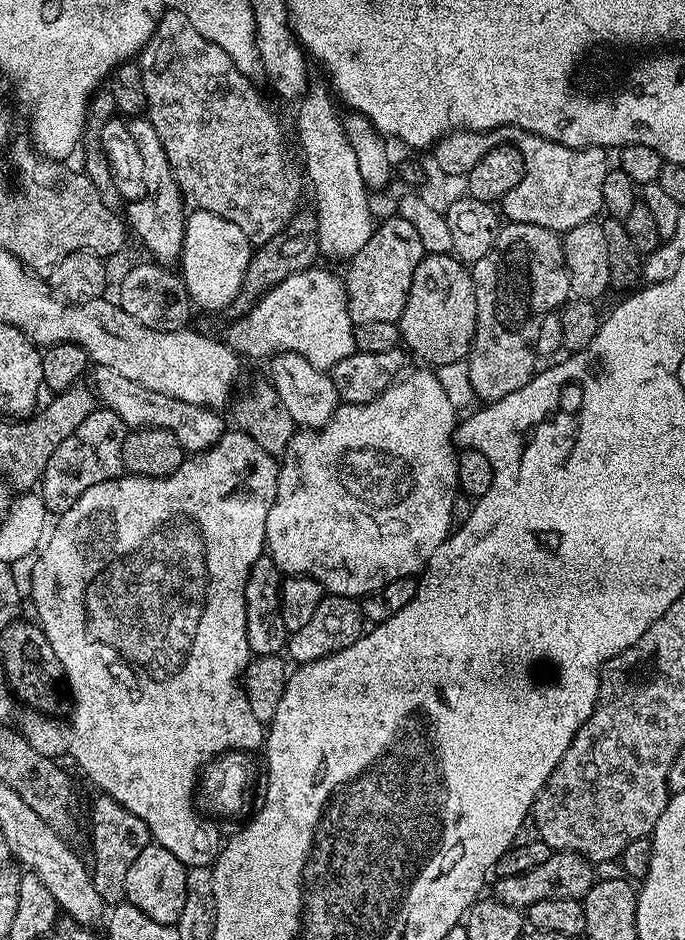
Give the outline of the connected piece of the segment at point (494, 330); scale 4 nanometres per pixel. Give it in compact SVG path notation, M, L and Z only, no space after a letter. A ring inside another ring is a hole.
M508 222L496 235L490 254L478 258L470 271L476 299L476 333L466 357L468 384L480 402L495 402L506 398L506 394L514 394L514 390L522 390L538 371L538 326L542 326L546 314L557 311L569 299L572 290L564 261L564 245L561 237L549 228Z

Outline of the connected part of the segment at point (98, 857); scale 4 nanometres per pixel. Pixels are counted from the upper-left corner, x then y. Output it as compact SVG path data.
M103 794L97 795L92 804L92 860L90 871L94 890L104 899L105 905L115 906L126 900L126 874L130 866L146 850L148 844L153 843L150 830L138 814L130 814L126 806L118 806L114 798Z

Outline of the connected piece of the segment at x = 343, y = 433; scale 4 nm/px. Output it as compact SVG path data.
M420 366L417 372L409 371L401 375L396 383L386 389L376 400L365 404L341 403L340 407L321 428L315 430L300 430L288 443L284 451L282 463L279 465L278 490L274 502L270 506L270 514L266 514L266 545L267 555L271 556L281 573L288 576L308 576L324 587L325 593L334 596L351 596L363 598L376 592L382 586L394 582L398 578L415 577L427 564L428 559L438 550L443 540L447 540L453 531L452 507L458 495L458 455L457 445L454 443L458 415L444 384L435 376L433 369Z

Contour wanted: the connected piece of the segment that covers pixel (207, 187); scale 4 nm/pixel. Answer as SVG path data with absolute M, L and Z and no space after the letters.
M169 10L164 13L150 42L146 42L146 46L140 52L138 63L142 74L142 89L145 90L146 119L154 126L154 130L158 130L158 138L162 138L162 146L166 150L166 158L170 162L174 182L178 182L178 190L182 194L185 205L198 212L218 214L218 218L226 218L226 222L234 222L234 226L238 226L238 230L246 234L246 238L253 246L262 245L275 235L283 233L296 212L296 199L299 198L300 192L296 189L296 180L292 177L291 170L288 169L288 148L284 145L284 128L280 125L279 118L272 113L271 106L264 101L263 94L252 85L253 77L242 74L220 46L214 46L214 42L202 38L202 34L198 34L194 26L190 26L190 18L186 18L186 14L179 10Z

